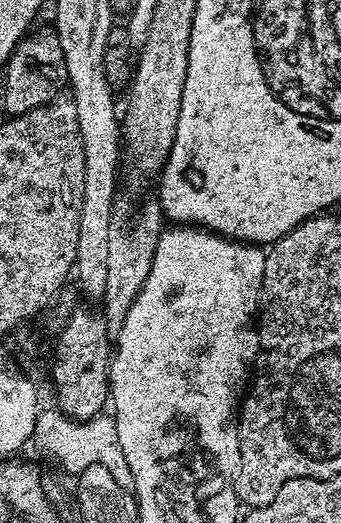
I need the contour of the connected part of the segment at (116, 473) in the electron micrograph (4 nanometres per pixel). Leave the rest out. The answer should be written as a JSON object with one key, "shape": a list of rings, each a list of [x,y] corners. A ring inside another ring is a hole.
{"shape":[[[43,408],[35,419],[32,432],[33,446],[52,457],[66,472],[78,475],[87,467],[100,465],[106,467],[122,487],[131,489],[133,476],[126,464],[126,457],[119,446],[118,429],[115,418],[103,413],[90,420],[76,421],[65,416],[59,408]]]}

